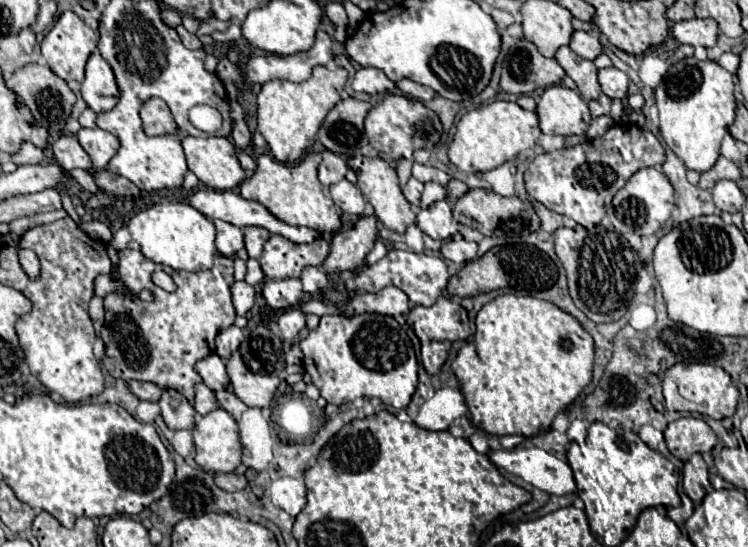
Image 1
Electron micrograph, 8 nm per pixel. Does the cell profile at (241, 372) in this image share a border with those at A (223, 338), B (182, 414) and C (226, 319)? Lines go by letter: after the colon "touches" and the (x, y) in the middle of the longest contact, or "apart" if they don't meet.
A: touches (231, 354)
B: apart
C: apart

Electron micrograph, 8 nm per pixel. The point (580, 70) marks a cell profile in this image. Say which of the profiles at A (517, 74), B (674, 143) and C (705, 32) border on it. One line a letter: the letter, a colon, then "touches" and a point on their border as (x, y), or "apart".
A: touches (559, 65)
B: apart
C: apart

